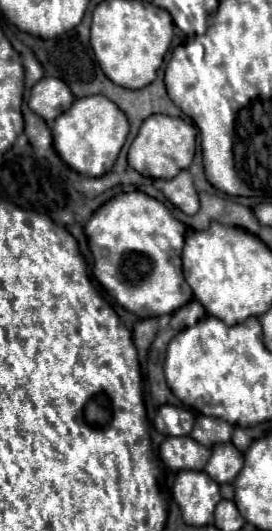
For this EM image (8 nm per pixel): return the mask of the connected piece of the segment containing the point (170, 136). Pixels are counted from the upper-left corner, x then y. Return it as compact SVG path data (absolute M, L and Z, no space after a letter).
M158 113L158 115L150 115L142 123L136 139L130 145L128 165L144 177L174 179L174 175L178 175L178 171L188 169L192 165L194 151L196 151L196 127L186 123L180 117L170 117L170 115Z

